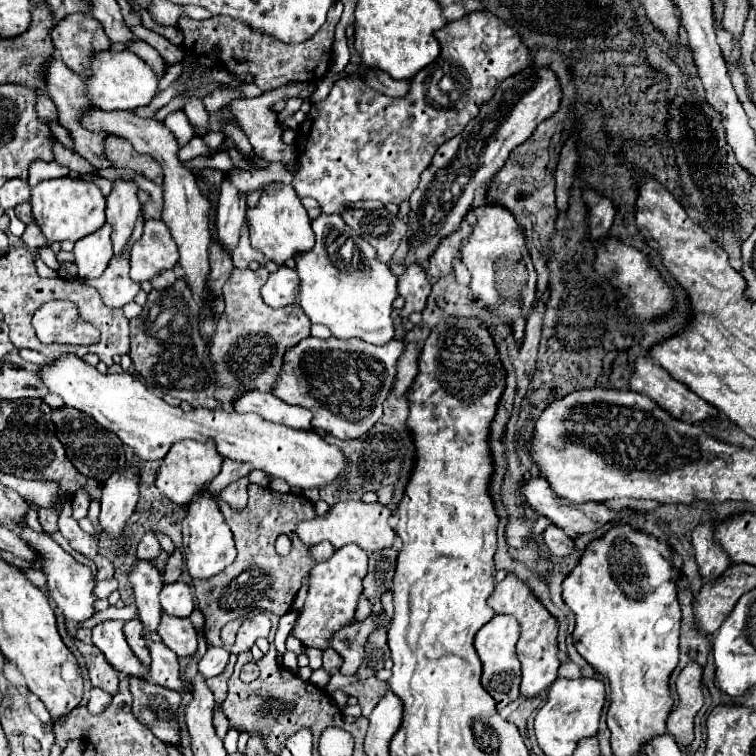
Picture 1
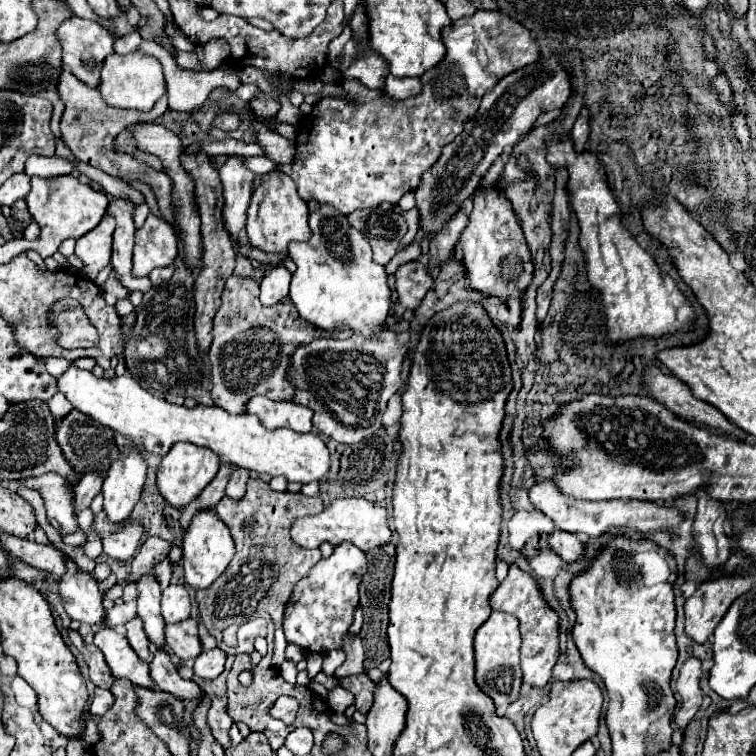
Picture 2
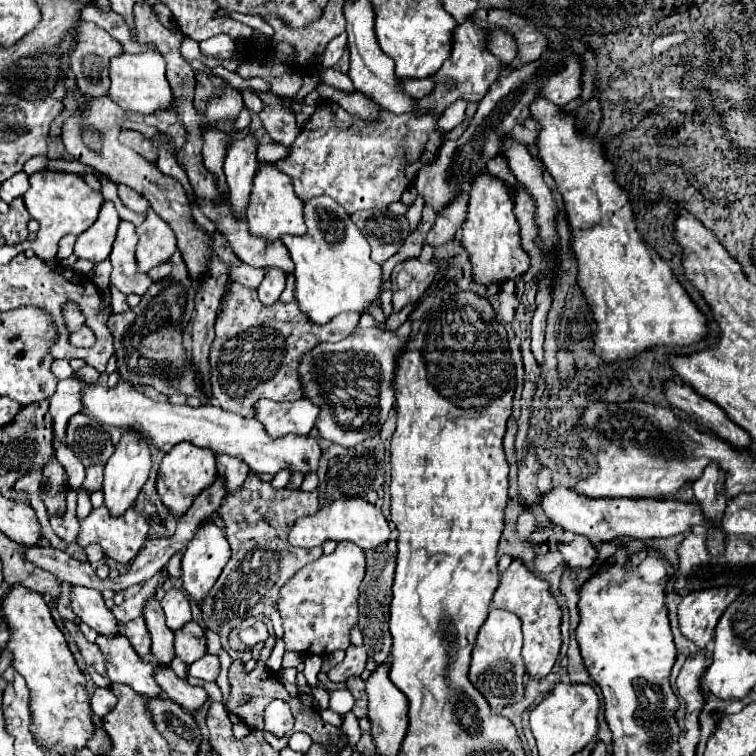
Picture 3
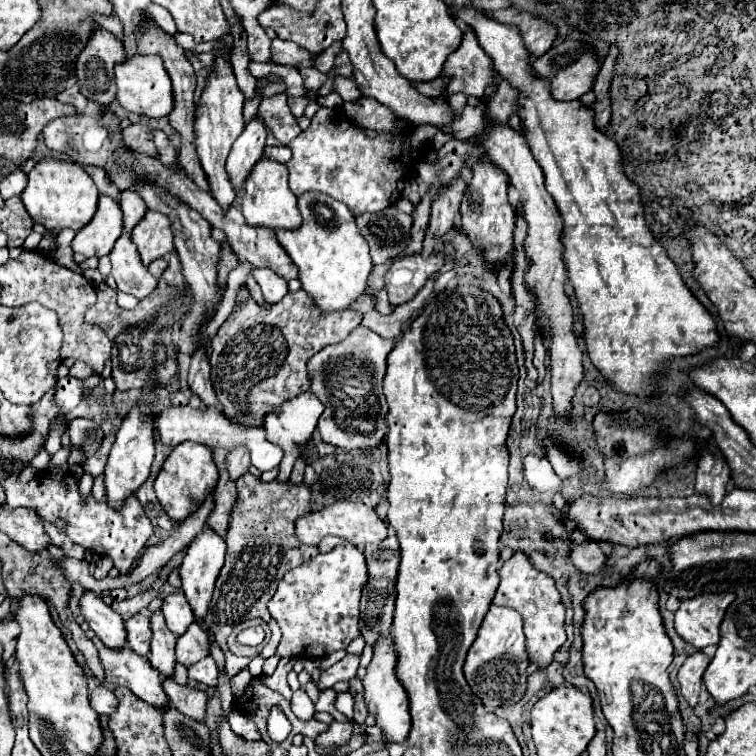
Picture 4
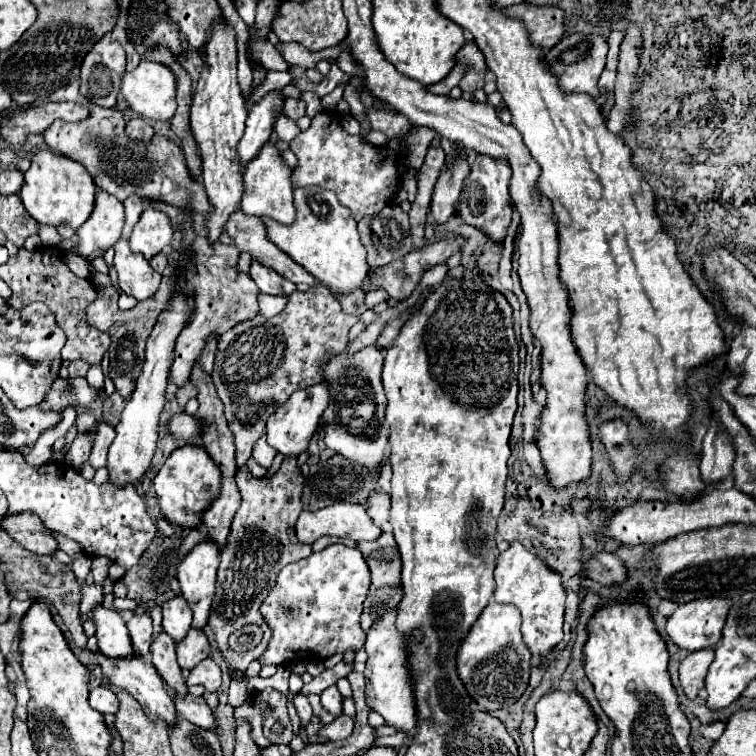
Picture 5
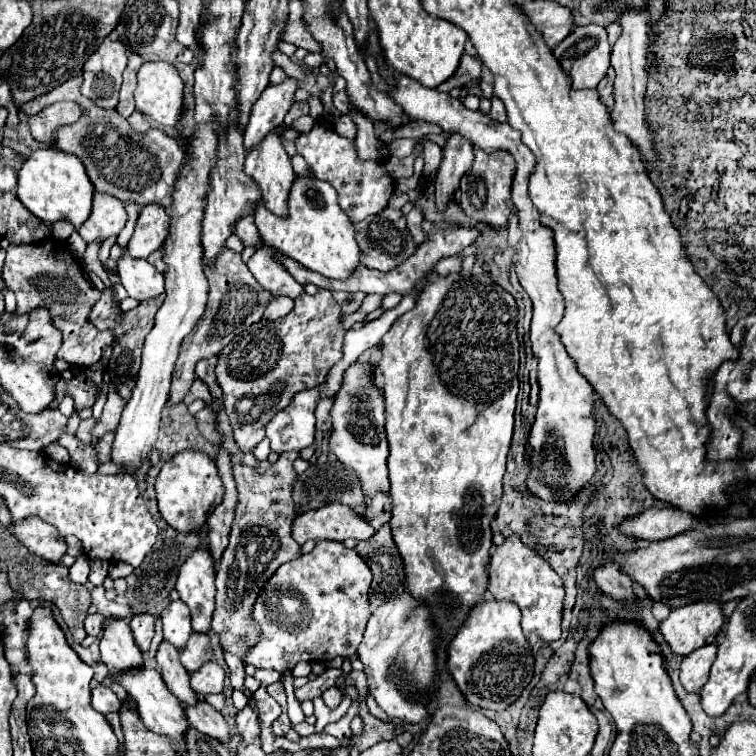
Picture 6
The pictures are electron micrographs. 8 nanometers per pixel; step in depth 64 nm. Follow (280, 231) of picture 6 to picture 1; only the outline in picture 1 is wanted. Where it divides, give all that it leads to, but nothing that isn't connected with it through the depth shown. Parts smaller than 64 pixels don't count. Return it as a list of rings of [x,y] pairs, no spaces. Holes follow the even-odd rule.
[[[320,214],[312,220],[316,234],[314,250],[296,258],[300,278],[298,304],[312,324],[324,324],[336,338],[362,338],[370,344],[384,344],[394,338],[392,302],[398,296],[398,278],[376,260],[376,250],[342,222],[340,214]]]

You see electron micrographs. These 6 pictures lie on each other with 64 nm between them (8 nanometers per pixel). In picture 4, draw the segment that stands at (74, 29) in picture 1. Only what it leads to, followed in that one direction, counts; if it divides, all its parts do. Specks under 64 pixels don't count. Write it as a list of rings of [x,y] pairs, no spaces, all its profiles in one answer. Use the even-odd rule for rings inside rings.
[[[98,28],[78,56],[76,76],[80,92],[102,106],[110,106],[114,102],[116,86],[114,86],[114,66],[126,60],[122,42],[108,30]]]

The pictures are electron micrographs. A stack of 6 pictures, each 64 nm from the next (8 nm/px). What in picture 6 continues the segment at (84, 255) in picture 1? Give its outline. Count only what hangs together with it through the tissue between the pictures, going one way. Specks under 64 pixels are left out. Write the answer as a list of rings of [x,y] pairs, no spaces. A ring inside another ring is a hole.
[[[94,192],[92,214],[78,228],[78,234],[84,238],[84,242],[118,236],[126,220],[128,220],[128,214],[126,214],[124,202],[118,202],[118,198],[110,198],[108,194],[102,194],[102,192]]]

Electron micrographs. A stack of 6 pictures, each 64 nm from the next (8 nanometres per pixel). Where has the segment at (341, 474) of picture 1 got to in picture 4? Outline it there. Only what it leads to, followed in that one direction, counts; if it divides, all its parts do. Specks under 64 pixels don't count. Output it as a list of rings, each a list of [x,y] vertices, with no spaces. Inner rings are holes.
[[[172,406],[172,408],[164,408],[164,412],[160,416],[154,416],[154,430],[158,432],[162,444],[166,446],[178,446],[186,440],[190,442],[198,442],[198,444],[204,444],[204,446],[210,446],[210,448],[226,448],[226,450],[234,450],[238,446],[246,446],[252,454],[252,464],[266,472],[266,470],[272,470],[280,464],[284,452],[280,446],[276,444],[270,444],[266,440],[266,432],[264,428],[248,428],[248,426],[240,426],[240,424],[234,424],[230,422],[218,408],[190,408],[190,406]]]

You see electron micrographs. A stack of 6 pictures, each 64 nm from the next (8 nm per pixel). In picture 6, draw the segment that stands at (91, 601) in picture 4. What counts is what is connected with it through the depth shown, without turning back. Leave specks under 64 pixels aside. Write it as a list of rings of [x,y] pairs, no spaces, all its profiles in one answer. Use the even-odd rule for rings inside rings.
[[[106,618],[100,640],[100,652],[102,662],[114,676],[144,666],[144,658],[134,642],[132,630],[128,622],[120,618]]]

